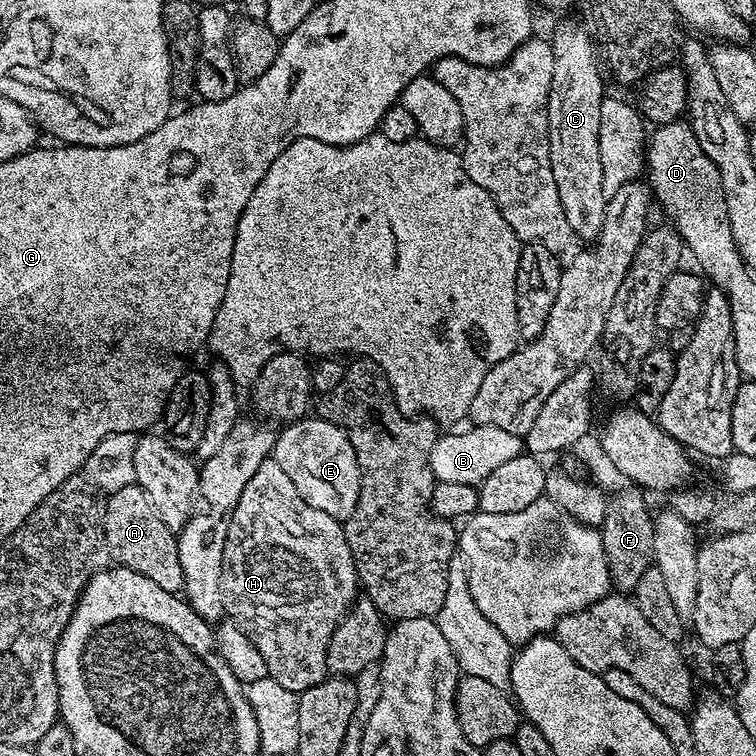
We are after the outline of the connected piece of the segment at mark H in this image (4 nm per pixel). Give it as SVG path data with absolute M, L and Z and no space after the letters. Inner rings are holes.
M266 459L262 462L262 466L258 466L254 478L250 478L250 482L246 482L246 486L242 490L242 498L238 498L238 506L234 506L234 514L230 518L230 526L226 530L226 546L222 554L220 593L222 594L224 616L233 620L242 630L242 634L246 634L246 638L250 638L250 642L254 642L254 646L258 646L258 654L262 654L262 659L266 662L268 675L274 682L278 682L278 686L286 686L286 690L299 694L310 690L310 686L318 686L318 682L322 682L329 675L326 666L326 650L330 646L330 638L336 627L339 626L342 617L352 609L352 605L358 599L356 563L350 554L350 542L346 542L343 523L323 510L310 506L310 502L306 502L302 498L302 494L298 494L294 482L290 482L289 476L274 459Z

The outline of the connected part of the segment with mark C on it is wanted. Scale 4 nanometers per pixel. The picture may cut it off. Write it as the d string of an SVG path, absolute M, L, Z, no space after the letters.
M564 24L557 30L553 36L550 36L552 45L552 53L554 54L554 78L550 80L550 98L548 99L548 141L550 142L550 170L554 170L554 182L558 182L558 199L562 202L562 210L566 214L566 222L570 222L570 230L573 237L577 241L588 240L584 242L595 242L598 234L602 230L602 222L606 218L606 206L608 205L608 197L604 194L602 186L602 154L598 150L598 138L600 137L600 110L602 102L606 99L604 92L604 78L600 74L602 72L602 64L596 61L596 48L592 45L592 40L588 37L588 32L580 24Z

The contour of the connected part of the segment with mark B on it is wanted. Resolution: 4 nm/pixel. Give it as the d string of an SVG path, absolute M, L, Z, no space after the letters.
M473 425L460 434L439 435L431 450L431 472L442 483L479 487L503 463L523 453L523 437L498 426Z

